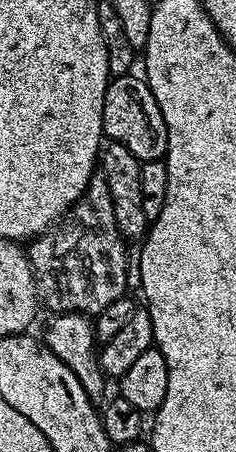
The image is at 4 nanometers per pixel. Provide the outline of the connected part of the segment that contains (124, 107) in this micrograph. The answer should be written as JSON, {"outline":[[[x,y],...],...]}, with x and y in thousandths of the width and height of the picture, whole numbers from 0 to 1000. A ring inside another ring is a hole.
{"outline":[[[593,166],[475,170],[449,192],[441,235],[441,299],[458,312],[496,312],[551,334],[593,358],[695,356],[712,343],[712,292],[703,263],[686,263],[686,246],[636,201],[623,179]]]}

